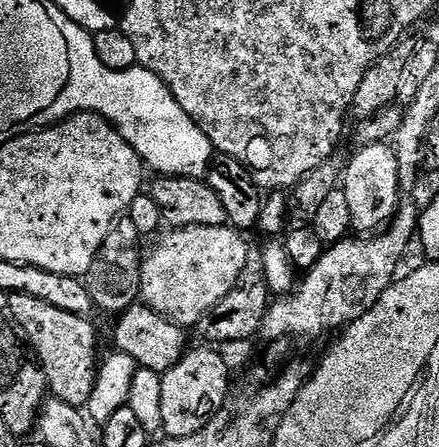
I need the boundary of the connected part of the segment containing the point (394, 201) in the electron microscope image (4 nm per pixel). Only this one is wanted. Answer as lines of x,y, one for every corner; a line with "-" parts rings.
388,144
361,146
357,154
342,170
342,189
348,205
350,226
356,232
372,232
389,219
397,211
402,191
398,187
398,160
395,159
393,147

